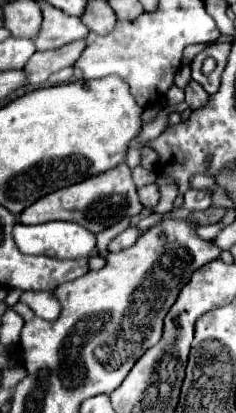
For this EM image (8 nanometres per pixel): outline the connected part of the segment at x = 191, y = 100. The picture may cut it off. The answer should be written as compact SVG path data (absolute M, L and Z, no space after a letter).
M192 81L192 83L186 87L186 103L188 103L188 107L190 107L192 111L204 107L204 105L208 103L208 99L210 99L210 95L208 95L196 81Z

